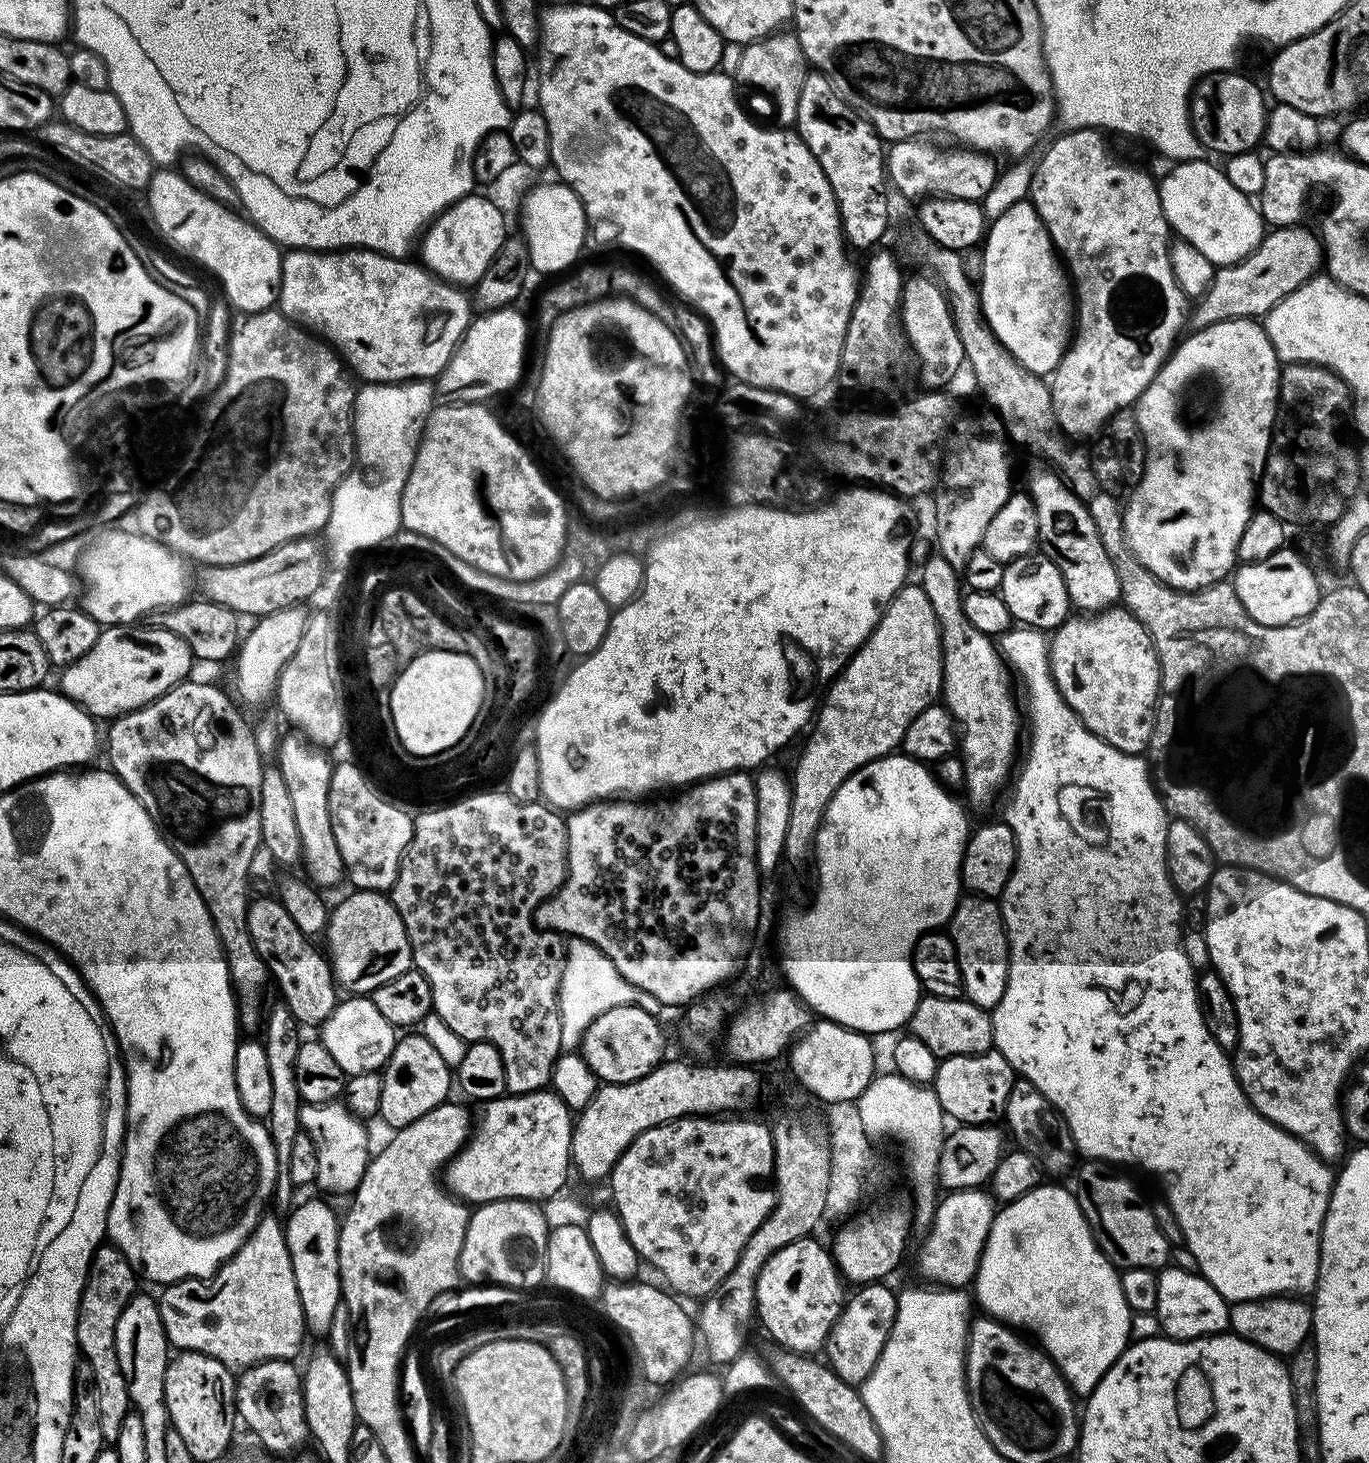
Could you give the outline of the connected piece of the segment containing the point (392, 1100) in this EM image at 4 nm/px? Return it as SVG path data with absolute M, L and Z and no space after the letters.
M404 1034L397 1039L380 1081L382 1098L378 1116L397 1129L405 1128L414 1118L422 1118L422 1114L430 1114L430 1110L445 1103L448 1091L454 1088L454 1072L422 1034Z

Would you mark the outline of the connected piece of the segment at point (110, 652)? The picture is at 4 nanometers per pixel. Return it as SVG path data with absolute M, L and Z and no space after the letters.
M162 626L140 627L105 627L94 650L59 673L59 691L93 718L115 718L151 704L180 681L187 681L194 657L186 642Z

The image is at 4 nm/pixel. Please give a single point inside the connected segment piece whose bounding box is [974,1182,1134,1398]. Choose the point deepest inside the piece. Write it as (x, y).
(1041, 1269)

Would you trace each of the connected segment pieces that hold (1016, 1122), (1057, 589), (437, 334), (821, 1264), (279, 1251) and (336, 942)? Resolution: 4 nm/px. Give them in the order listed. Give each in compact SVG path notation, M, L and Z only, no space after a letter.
M1023 1078L1013 1079L1010 1098L1006 1098L1002 1120L1003 1123L1008 1123L1007 1131L1010 1136L1012 1131L1013 1138L1020 1143L1017 1144L1019 1151L1028 1152L1047 1175L1048 1172L1052 1175L1049 1177L1060 1178L1056 1176L1062 1175L1071 1166L1074 1145L1070 1130L1060 1113L1046 1098L1046 1094L1038 1090L1038 1086Z
M1025 554L1011 557L1004 564L998 595L1013 621L1037 630L1055 630L1069 619L1070 601L1062 570L1046 554Z
M350 247L347 250L337 251L312 251L309 248L289 249L281 259L280 291L277 295L279 311L289 318L294 318L295 323L311 330L317 337L323 338L339 355L343 363L353 373L361 372L366 381L373 385L387 385L397 382L423 381L425 378L435 377L443 372L445 363L451 358L459 344L462 330L467 329L474 316L474 308L469 297L463 296L459 287L453 286L433 275L427 268L416 264L404 264L396 268L397 257L384 255L381 252L369 251L365 247Z
M816 1238L790 1242L766 1262L756 1279L756 1316L764 1328L781 1344L781 1349L816 1354L828 1343L834 1322L846 1303L845 1281L836 1269L831 1251Z
M265 1214L246 1243L213 1276L178 1280L159 1293L162 1326L173 1349L201 1352L233 1370L264 1360L297 1359L306 1325L284 1229L279 1215Z
M356 890L341 902L337 908L331 909L326 929L326 956L332 965L333 977L341 989L349 988L352 994L371 994L378 986L398 978L398 974L406 974L413 967L410 942L406 938L406 926L402 926L402 918L387 895L379 892Z

